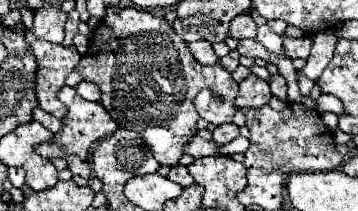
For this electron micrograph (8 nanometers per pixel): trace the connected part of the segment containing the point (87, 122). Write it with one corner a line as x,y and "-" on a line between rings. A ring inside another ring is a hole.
72,87
60,89
58,99
68,107
68,113
66,113
64,119
62,119
62,125
64,125
64,127
52,137
52,143
48,141
48,143
40,143
40,145
34,147
40,157
52,159
52,157
66,157
66,155
72,155
72,153
74,153
74,155
78,155
80,159
86,159
86,157
88,157
88,147
90,147
92,143
96,143
98,139
102,139
102,137
106,137
106,135
110,135
110,133
114,133
114,131
118,129
118,125
112,121
112,117
108,115
108,111
102,109
100,103
82,99
82,97
76,93
76,89
72,89

